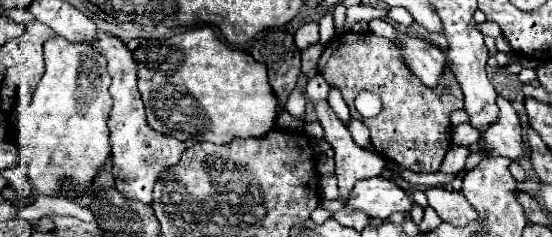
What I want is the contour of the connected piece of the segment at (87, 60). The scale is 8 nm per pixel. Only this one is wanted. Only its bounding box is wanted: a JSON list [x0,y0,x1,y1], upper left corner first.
[17,38,111,202]

